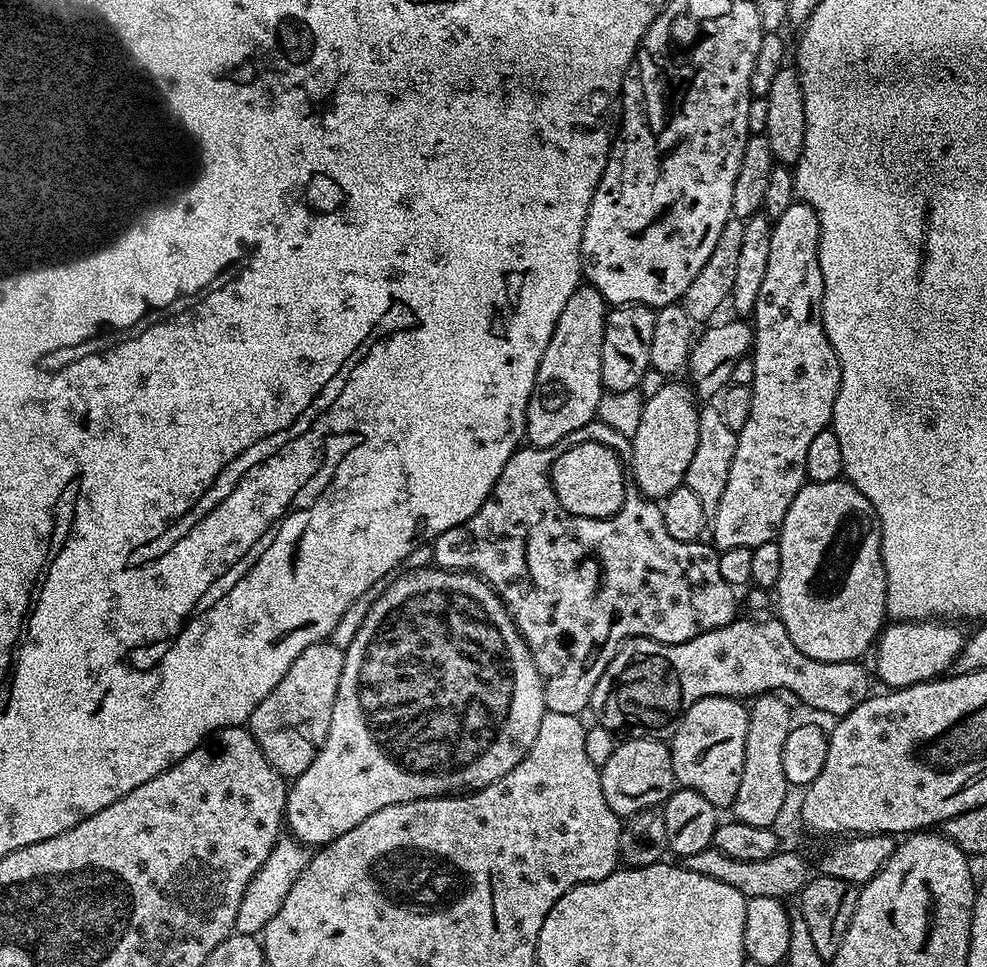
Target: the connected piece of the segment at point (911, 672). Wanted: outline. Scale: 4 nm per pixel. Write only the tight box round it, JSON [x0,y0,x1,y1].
[875,618,966,689]

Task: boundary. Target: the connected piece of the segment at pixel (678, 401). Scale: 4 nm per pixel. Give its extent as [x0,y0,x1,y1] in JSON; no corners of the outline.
[631,382,700,501]

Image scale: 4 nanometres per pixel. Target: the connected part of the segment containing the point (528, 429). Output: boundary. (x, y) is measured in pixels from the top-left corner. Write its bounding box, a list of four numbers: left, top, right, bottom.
[524,282,609,447]

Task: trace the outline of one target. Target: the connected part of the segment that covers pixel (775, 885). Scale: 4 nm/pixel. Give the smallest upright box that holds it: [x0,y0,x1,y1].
[683,848,810,900]

